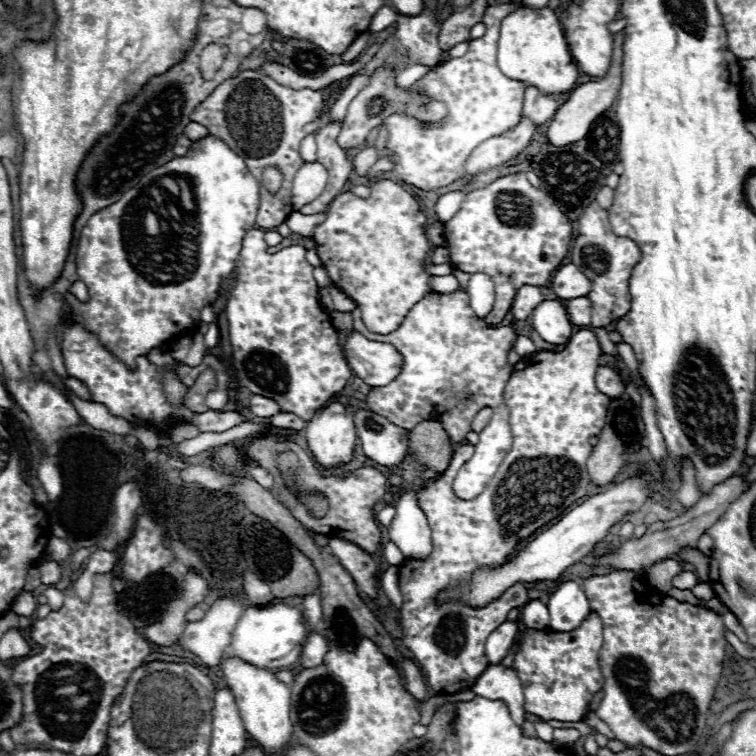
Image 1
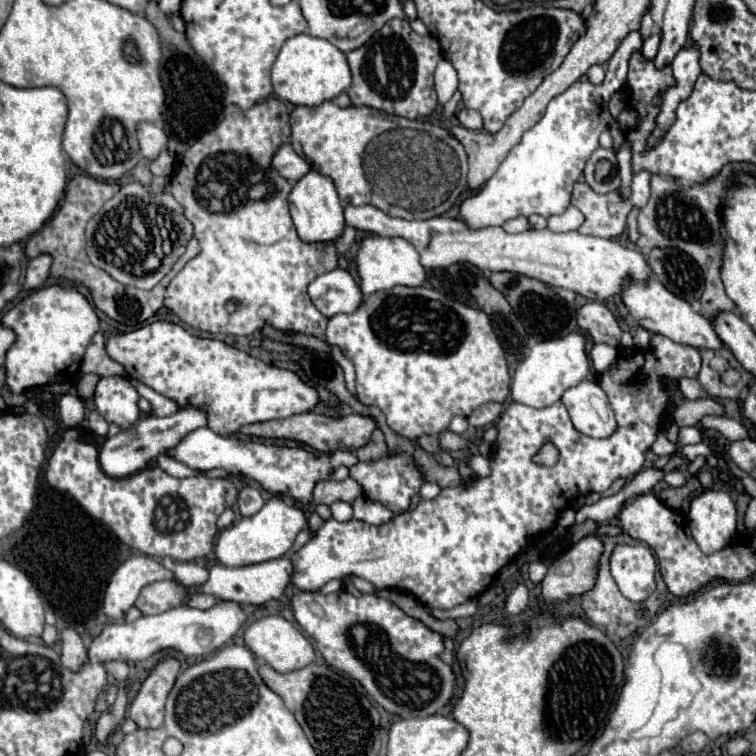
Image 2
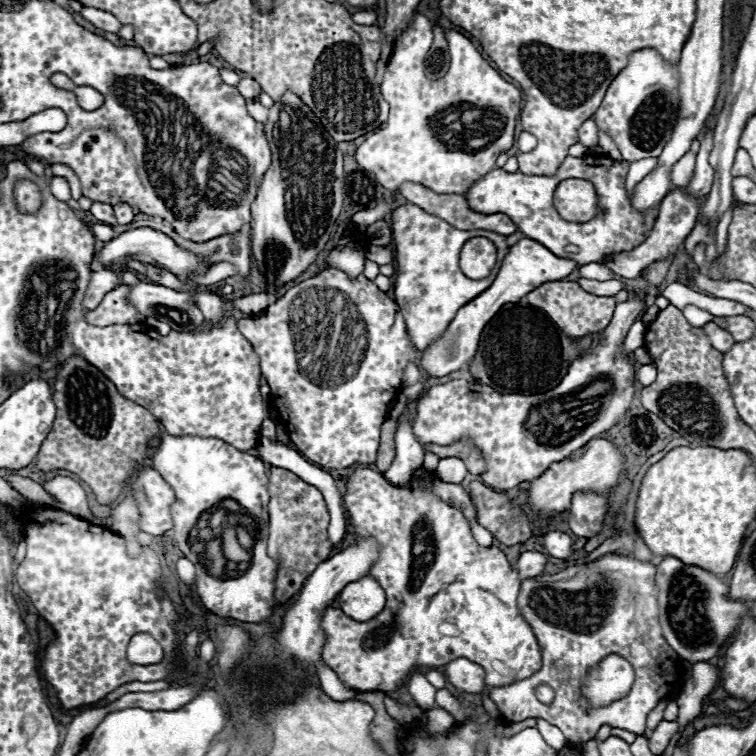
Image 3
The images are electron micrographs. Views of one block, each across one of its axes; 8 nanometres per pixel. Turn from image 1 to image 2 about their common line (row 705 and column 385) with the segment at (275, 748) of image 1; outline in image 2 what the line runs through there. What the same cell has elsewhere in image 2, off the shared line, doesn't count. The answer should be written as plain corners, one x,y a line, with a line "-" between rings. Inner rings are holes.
366,234
360,240
356,254
356,272
364,296
370,296
378,290
390,290
394,286
420,286
426,278
426,272
418,260
418,252
408,240
376,234

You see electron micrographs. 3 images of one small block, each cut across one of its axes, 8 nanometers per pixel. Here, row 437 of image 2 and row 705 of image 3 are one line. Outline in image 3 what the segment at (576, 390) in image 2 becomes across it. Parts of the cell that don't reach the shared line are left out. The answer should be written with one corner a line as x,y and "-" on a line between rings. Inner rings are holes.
618,654
606,656
582,680
582,696
592,708
604,708
624,698
634,684
634,668

